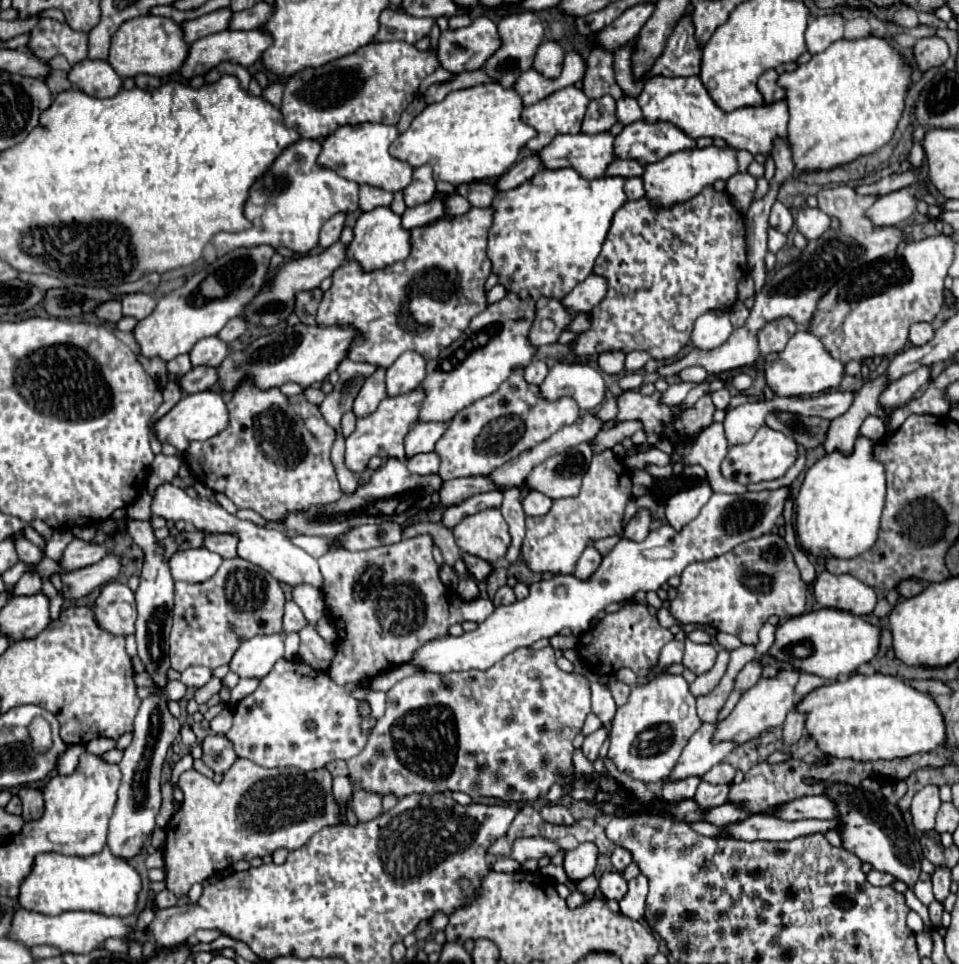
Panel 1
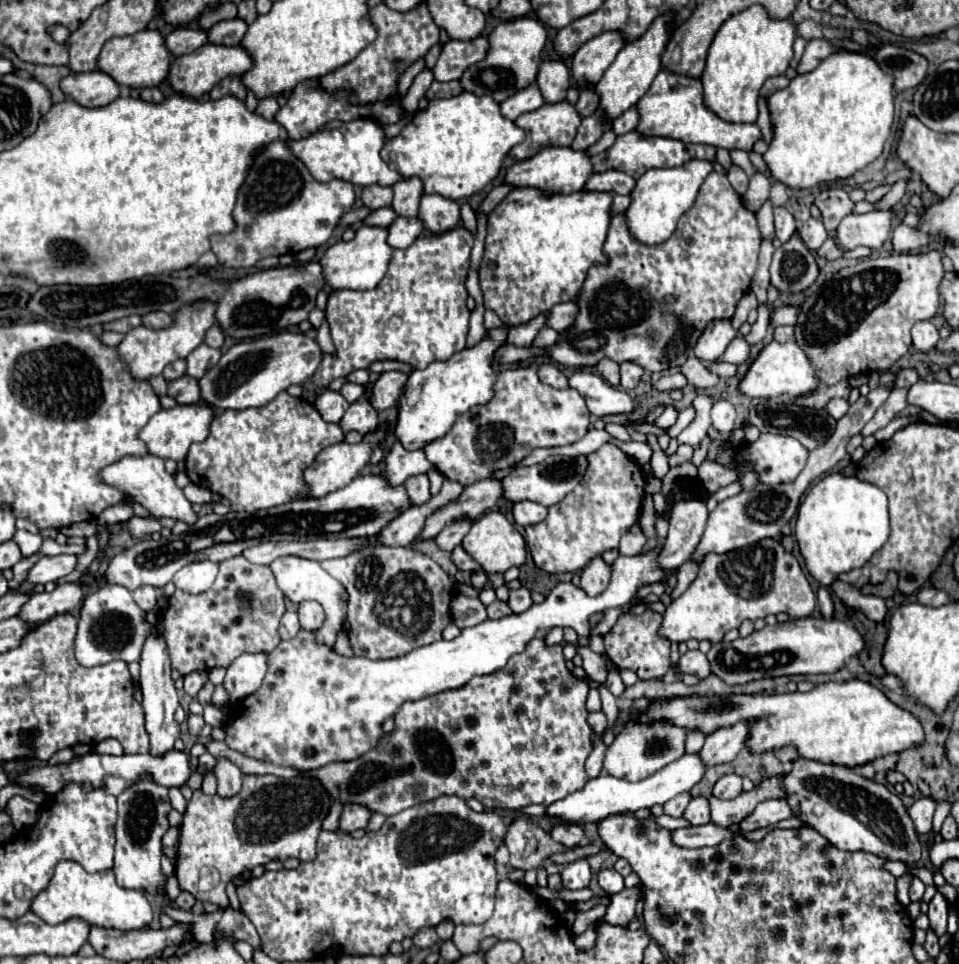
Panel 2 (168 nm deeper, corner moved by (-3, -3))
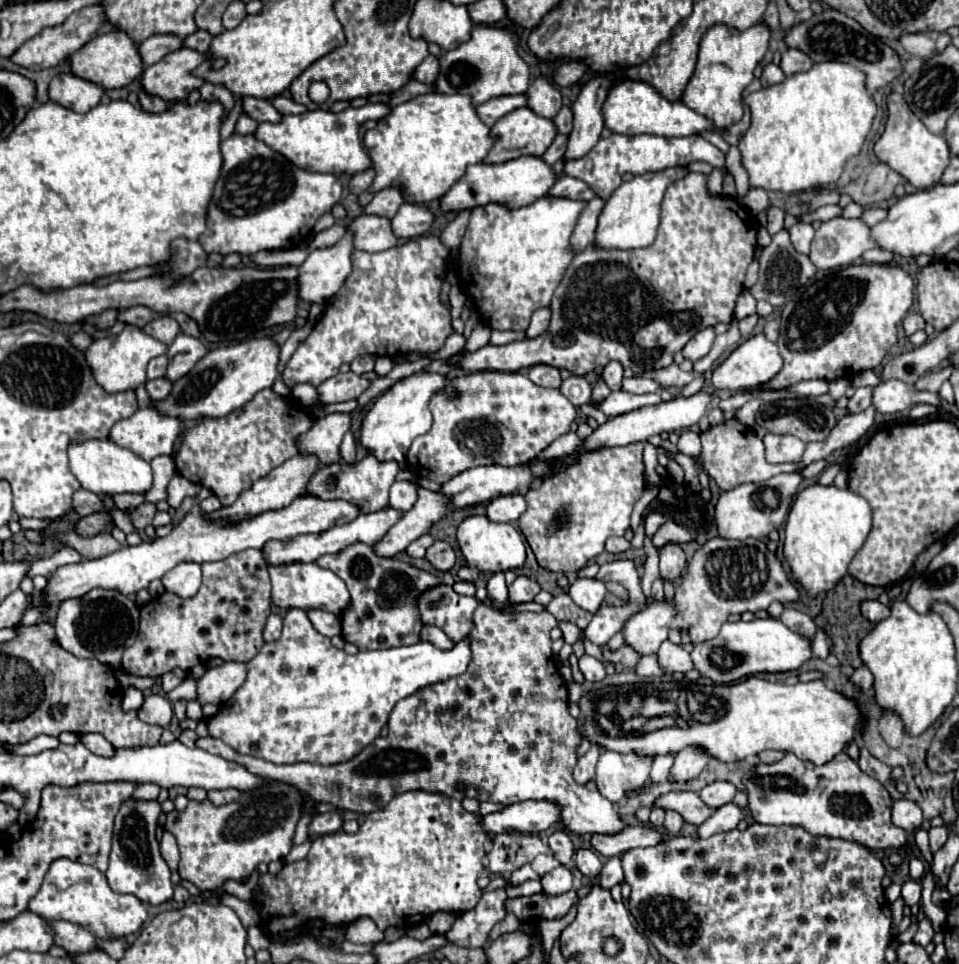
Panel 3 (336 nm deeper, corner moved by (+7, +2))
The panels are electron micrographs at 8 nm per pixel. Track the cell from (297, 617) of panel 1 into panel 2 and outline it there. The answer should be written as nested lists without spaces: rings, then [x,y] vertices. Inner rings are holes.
[[[286,611],[280,623],[280,635],[282,639],[292,639],[296,637],[296,633],[300,631],[300,623],[298,623],[298,613],[296,611]]]

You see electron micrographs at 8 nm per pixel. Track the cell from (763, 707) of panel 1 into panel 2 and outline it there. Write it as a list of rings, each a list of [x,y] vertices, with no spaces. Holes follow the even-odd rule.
[[[758,719],[742,721],[742,723],[736,723],[730,727],[720,727],[714,733],[710,733],[706,737],[704,747],[700,749],[702,761],[708,767],[734,761],[736,755],[746,747],[746,741],[750,737],[750,723],[754,723],[754,721],[758,721]]]

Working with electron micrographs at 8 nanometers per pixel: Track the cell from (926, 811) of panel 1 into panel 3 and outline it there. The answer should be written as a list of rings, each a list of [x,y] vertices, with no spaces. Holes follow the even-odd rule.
[[[906,798],[896,800],[896,802],[892,804],[892,822],[894,822],[894,826],[898,826],[898,828],[906,830],[908,834],[912,834],[912,832],[916,832],[916,830],[922,826],[922,822],[924,822],[922,810],[918,808],[918,804],[914,804],[914,802],[906,800]]]

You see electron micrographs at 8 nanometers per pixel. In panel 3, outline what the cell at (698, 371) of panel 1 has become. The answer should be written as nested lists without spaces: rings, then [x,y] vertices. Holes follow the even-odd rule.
[[[634,376],[634,378],[626,378],[624,384],[622,384],[622,390],[624,392],[632,392],[632,394],[646,394],[646,392],[656,392],[660,386],[654,382],[654,380],[648,380],[648,378],[640,378],[640,376]]]

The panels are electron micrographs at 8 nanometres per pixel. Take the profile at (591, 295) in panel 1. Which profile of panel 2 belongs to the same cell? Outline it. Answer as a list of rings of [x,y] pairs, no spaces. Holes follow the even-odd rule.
[[[572,299],[572,301],[566,301],[566,303],[560,303],[560,305],[554,305],[550,309],[550,317],[548,317],[548,325],[556,331],[566,331],[578,317],[578,303]]]

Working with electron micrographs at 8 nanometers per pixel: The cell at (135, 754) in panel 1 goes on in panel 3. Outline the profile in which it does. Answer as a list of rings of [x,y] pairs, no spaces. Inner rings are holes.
[[[124,800],[114,822],[114,840],[110,852],[110,866],[106,872],[108,884],[118,894],[134,894],[138,900],[158,906],[172,898],[174,884],[170,880],[170,868],[160,856],[160,846],[156,840],[156,826],[160,816],[158,802]]]

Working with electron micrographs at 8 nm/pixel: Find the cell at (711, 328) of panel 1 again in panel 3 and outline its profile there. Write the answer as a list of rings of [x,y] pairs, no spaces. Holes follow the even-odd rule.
[[[704,328],[702,332],[698,332],[698,336],[692,336],[686,344],[686,348],[682,348],[682,356],[696,362],[700,358],[704,358],[710,348],[712,348],[712,342],[714,342],[716,334],[714,334],[714,328]]]

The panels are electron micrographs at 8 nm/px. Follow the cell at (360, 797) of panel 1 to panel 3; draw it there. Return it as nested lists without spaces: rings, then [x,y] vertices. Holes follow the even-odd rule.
[[[328,812],[328,814],[318,814],[312,818],[310,826],[308,826],[308,834],[310,838],[316,836],[324,836],[324,834],[334,834],[342,830],[342,816],[338,812]]]

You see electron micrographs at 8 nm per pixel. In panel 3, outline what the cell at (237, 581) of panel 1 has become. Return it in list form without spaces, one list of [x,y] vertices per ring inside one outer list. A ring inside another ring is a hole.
[[[260,550],[236,552],[218,562],[204,562],[202,586],[194,598],[182,600],[170,592],[164,592],[162,596],[142,606],[138,638],[124,652],[124,672],[140,678],[144,676],[158,678],[174,668],[190,670],[196,664],[204,664],[208,658],[222,658],[226,662],[228,660],[248,662],[258,654],[258,650],[264,644],[262,630],[268,616],[270,616],[270,578],[268,564]]]

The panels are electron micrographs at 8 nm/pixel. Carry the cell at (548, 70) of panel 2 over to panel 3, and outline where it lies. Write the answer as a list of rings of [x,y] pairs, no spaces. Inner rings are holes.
[[[542,76],[536,78],[530,84],[526,96],[528,96],[528,108],[534,114],[542,116],[542,118],[552,120],[558,114],[558,110],[562,108],[562,96],[560,96],[558,88],[550,80],[546,80]]]

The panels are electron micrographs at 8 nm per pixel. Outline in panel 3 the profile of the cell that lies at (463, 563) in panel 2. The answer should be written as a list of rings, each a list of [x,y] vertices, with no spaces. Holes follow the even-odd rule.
[[[438,540],[438,542],[434,542],[434,544],[426,550],[426,560],[428,560],[436,570],[446,572],[446,570],[450,570],[450,568],[456,564],[456,554],[454,554],[454,550],[450,548],[448,542]]]

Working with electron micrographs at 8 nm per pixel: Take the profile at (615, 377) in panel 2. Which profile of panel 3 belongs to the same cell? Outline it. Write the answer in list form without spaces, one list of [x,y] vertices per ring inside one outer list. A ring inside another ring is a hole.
[[[598,380],[596,384],[594,384],[594,388],[592,388],[592,396],[590,396],[590,404],[592,406],[598,406],[606,396],[610,394],[610,390],[606,388],[606,384],[602,384],[602,380]]]

